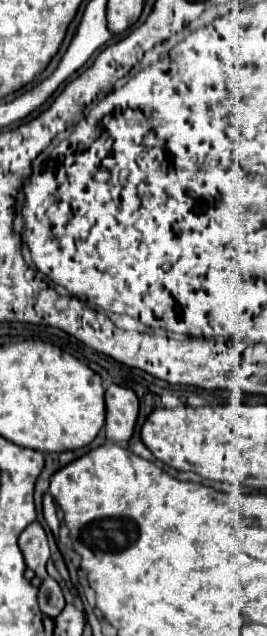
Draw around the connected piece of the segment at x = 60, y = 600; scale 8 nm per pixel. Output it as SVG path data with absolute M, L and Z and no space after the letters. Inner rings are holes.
M42 575L44 577L44 583L40 587L40 597L38 597L38 603L40 603L40 609L42 613L46 613L48 617L56 619L58 613L62 613L66 601L64 601L64 593L60 589L60 585L48 577L48 575Z

